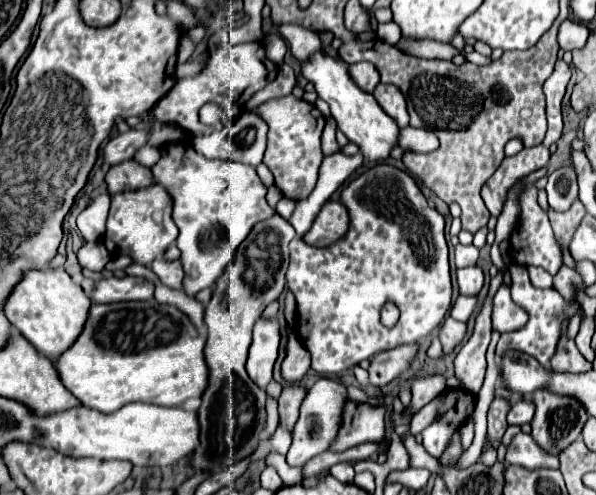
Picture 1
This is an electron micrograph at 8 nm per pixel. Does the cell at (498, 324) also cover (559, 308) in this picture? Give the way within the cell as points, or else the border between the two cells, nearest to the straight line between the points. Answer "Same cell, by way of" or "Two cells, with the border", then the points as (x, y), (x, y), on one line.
Two cells, with the border (501, 333), (519, 330), (528, 322), (526, 311), (517, 304), (514, 304), (512, 300), (511, 287)

